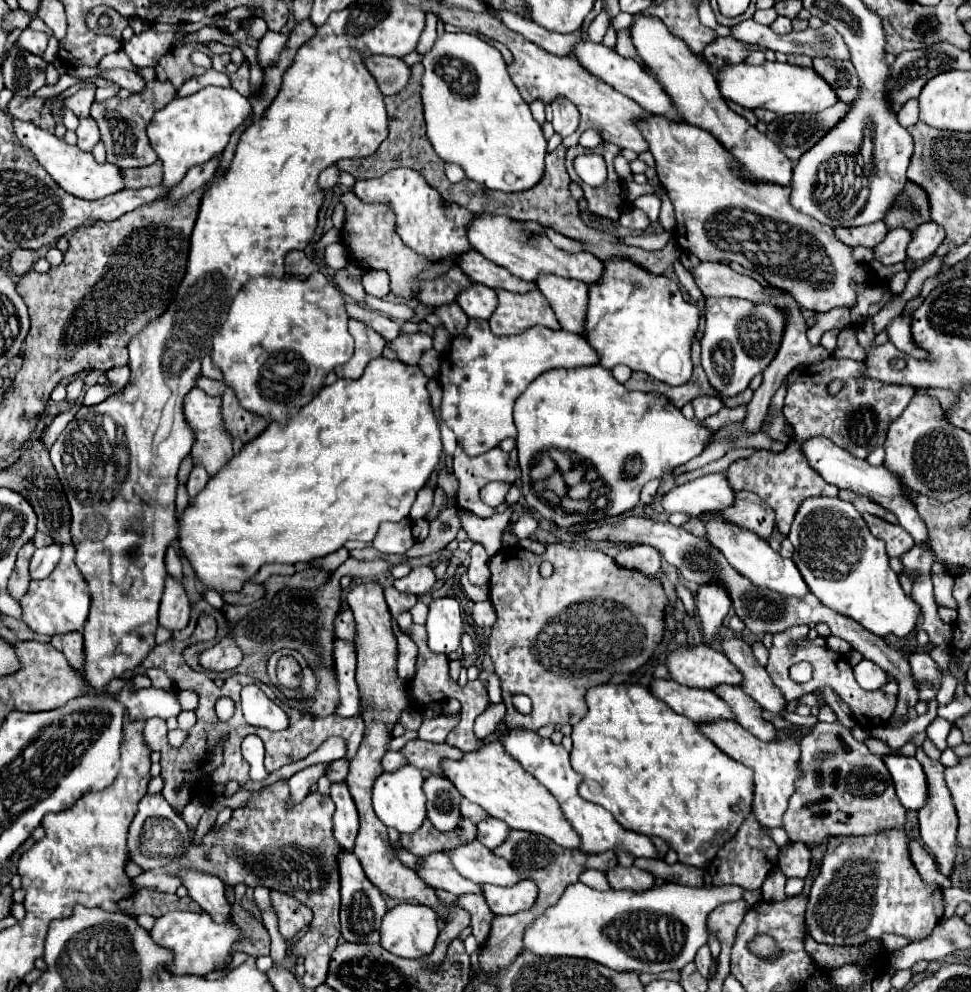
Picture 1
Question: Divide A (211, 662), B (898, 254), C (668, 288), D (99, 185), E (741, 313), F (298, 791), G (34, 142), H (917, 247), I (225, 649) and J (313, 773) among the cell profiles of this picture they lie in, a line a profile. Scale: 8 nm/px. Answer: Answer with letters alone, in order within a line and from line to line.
A I
B
C
D G
E
F J
H

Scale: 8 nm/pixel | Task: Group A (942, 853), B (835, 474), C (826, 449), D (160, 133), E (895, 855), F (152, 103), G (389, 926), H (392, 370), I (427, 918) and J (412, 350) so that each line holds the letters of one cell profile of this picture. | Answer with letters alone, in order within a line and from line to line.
A
B C
D
E
F
G I
H
J

